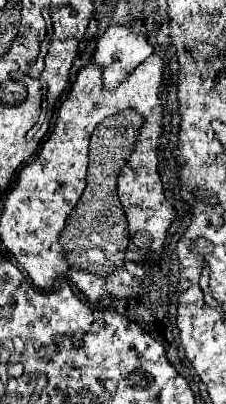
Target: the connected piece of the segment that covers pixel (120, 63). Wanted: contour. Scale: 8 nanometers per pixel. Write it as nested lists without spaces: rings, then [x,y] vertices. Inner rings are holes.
[[[112,23],[98,39],[94,53],[96,63],[104,67],[104,87],[118,87],[118,83],[152,53],[154,47],[144,33],[136,33],[130,25]]]

